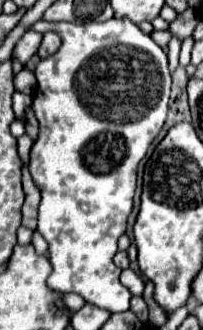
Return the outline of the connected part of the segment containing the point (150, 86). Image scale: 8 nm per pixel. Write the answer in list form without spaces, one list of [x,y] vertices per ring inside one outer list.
[[[114,17],[102,23],[38,21],[27,30],[41,33],[56,31],[62,39],[60,49],[48,59],[42,59],[34,71],[38,79],[38,99],[32,101],[32,109],[40,123],[40,137],[30,151],[30,173],[42,191],[36,231],[50,247],[52,275],[48,277],[48,285],[60,293],[82,293],[86,303],[110,309],[112,313],[126,311],[132,295],[118,281],[120,269],[112,263],[112,257],[118,251],[116,241],[124,235],[132,213],[138,163],[166,121],[170,97],[166,53],[152,41],[150,35],[142,33],[126,17]]]

